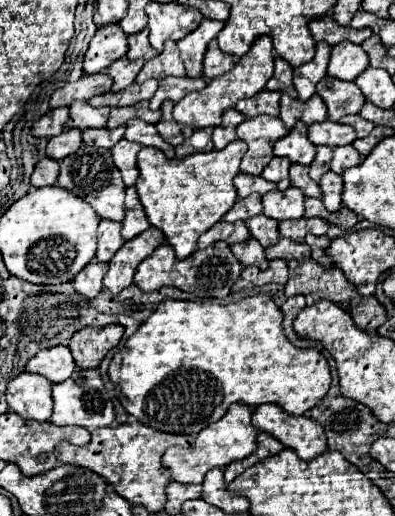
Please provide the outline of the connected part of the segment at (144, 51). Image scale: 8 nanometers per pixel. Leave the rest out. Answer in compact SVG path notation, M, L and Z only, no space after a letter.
M144 28L142 32L138 32L138 34L132 34L132 36L128 36L128 46L130 46L130 50L128 50L128 58L132 58L132 60L136 60L136 58L144 58L144 60L150 60L150 58L154 58L158 52L156 50L152 50L152 46L150 46L150 42L148 42L148 28Z

